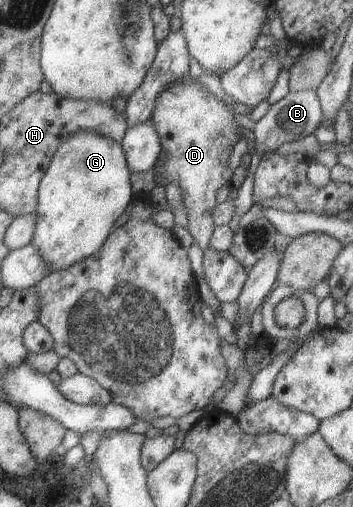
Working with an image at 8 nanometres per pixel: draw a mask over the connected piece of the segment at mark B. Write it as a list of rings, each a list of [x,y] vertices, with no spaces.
[[[315,91],[287,92],[284,97],[278,99],[274,104],[270,104],[263,117],[254,122],[251,131],[255,137],[255,153],[261,156],[264,152],[272,152],[282,143],[298,141],[298,139],[314,133],[315,129],[321,125],[318,119],[320,115],[321,107]]]

